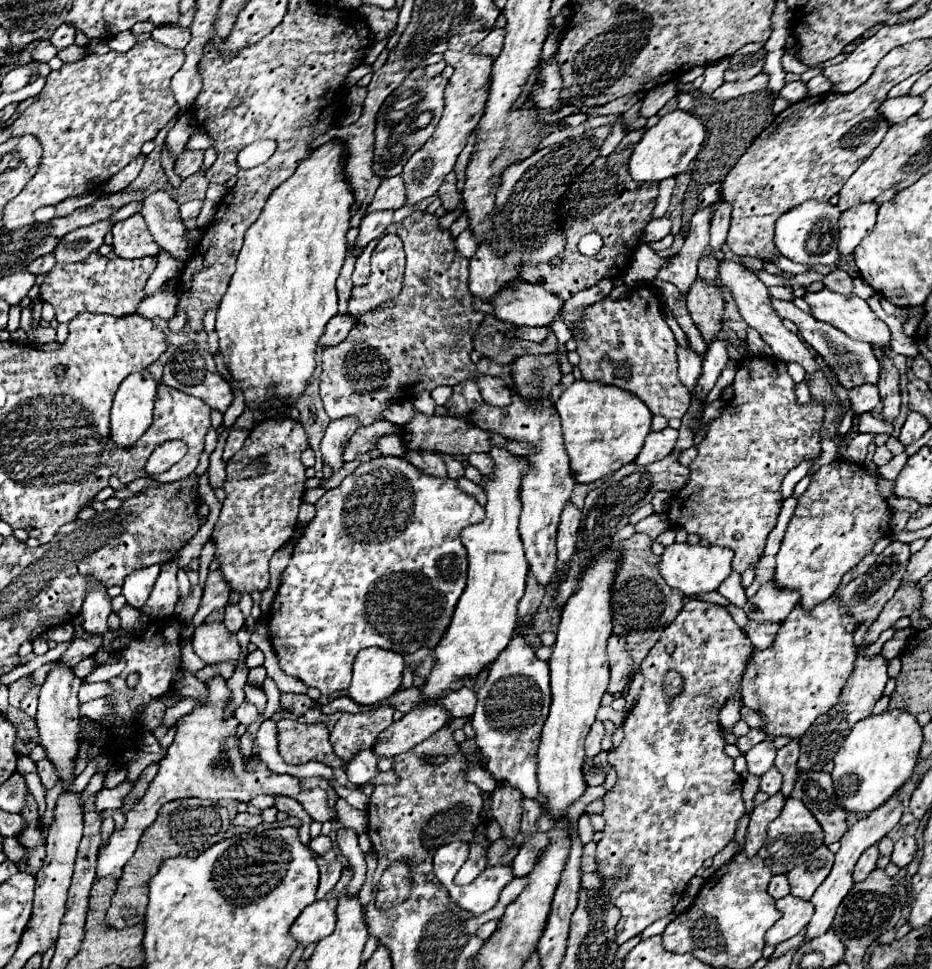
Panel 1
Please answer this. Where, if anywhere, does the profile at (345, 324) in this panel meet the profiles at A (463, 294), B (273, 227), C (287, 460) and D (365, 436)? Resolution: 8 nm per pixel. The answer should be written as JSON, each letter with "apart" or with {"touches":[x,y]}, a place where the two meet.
{"A":{"touches":[345,337]},"B":{"touches":[325,327]},"C":"apart","D":"apart"}

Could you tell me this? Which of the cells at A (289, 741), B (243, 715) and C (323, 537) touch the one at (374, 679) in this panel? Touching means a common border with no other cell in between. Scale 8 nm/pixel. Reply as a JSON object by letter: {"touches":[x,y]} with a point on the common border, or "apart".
{"A":"apart","B":"apart","C":{"touches":[366,648]}}

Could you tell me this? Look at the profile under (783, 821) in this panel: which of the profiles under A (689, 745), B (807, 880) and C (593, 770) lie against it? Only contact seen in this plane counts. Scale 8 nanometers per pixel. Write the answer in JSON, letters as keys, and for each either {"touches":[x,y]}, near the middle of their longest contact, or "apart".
{"A":"apart","B":{"touches":[804,861]},"C":"apart"}

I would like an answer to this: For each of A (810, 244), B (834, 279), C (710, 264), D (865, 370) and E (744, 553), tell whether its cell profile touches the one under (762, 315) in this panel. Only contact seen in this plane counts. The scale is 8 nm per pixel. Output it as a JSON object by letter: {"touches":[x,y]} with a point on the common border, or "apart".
{"A":"apart","B":"apart","C":{"touches":[717,272]},"D":{"touches":[806,342]},"E":{"touches":[819,401]}}

